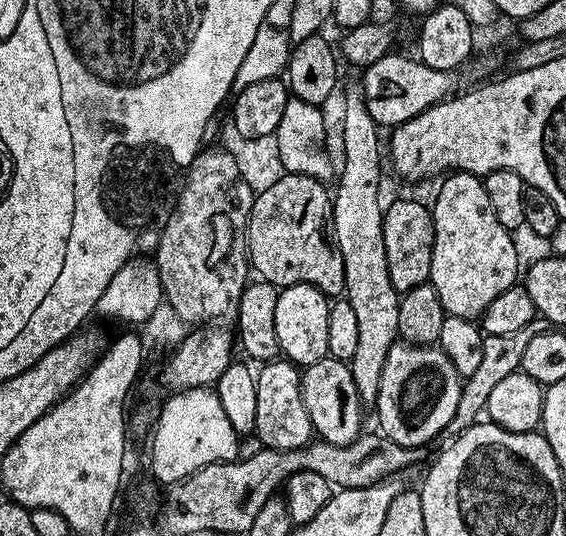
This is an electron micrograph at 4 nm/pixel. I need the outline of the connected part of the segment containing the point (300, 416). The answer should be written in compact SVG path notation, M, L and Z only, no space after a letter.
M272 360L258 367L257 416L254 433L264 447L272 450L292 450L301 448L312 441L313 431L309 412L305 412L305 400L301 396L301 370L294 362Z

